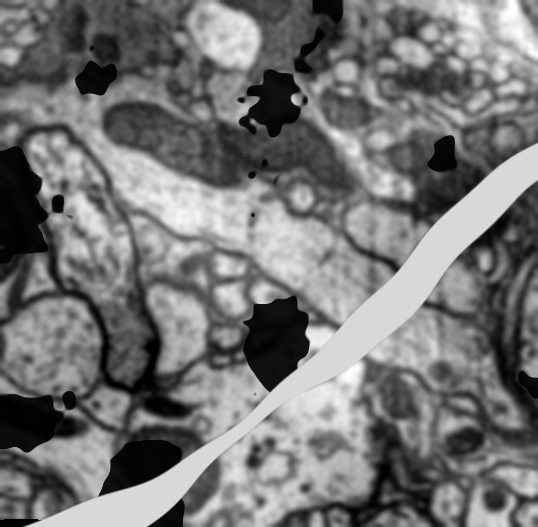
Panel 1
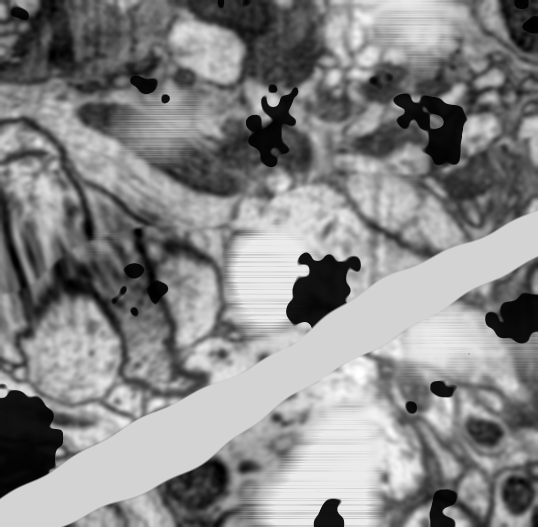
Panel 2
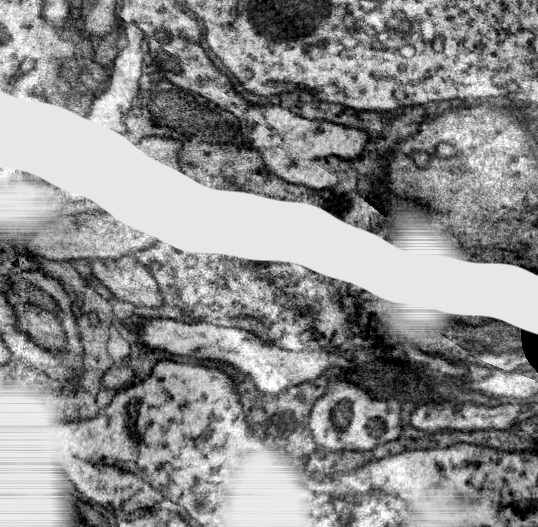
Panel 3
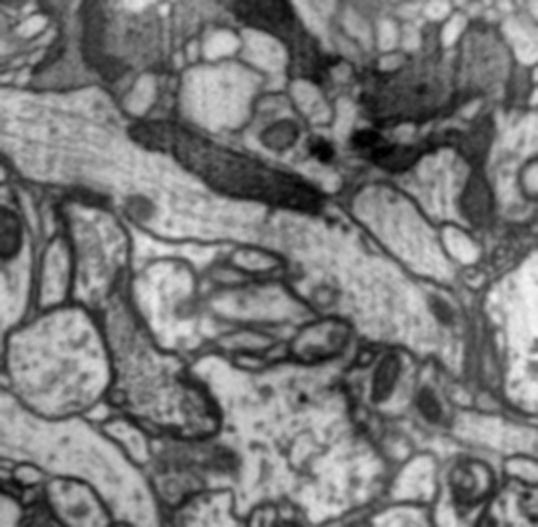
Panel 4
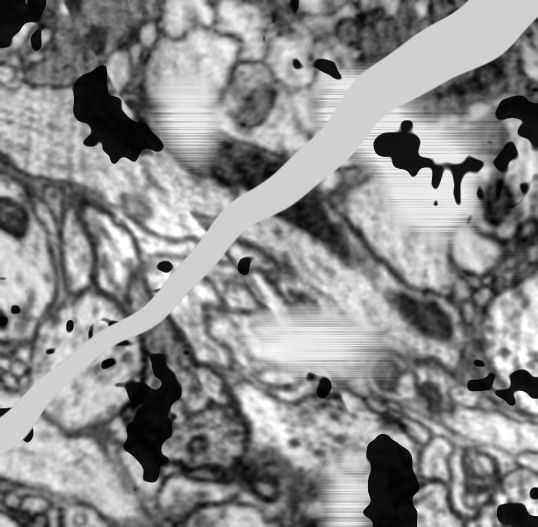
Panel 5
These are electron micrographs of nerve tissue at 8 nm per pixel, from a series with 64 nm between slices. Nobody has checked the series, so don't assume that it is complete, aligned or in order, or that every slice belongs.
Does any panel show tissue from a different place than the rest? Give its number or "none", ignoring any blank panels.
3

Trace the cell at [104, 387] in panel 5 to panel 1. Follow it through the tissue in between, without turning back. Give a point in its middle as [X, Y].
[53, 349]

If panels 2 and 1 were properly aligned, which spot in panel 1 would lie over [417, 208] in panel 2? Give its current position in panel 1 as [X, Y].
[410, 233]

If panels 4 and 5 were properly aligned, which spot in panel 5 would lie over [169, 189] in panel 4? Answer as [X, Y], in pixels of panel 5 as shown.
[159, 191]

